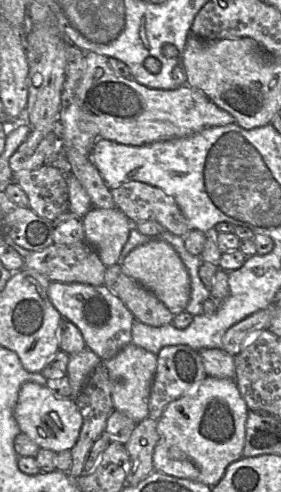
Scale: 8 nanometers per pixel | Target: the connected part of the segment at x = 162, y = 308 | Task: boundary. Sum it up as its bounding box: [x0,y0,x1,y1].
[104,263,174,327]

